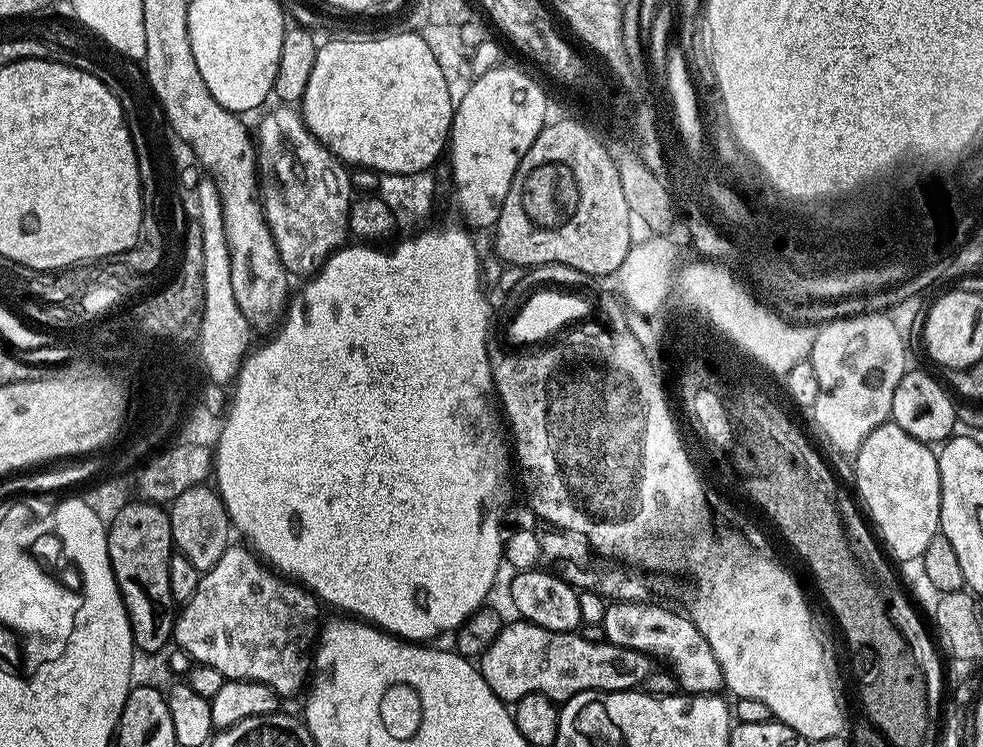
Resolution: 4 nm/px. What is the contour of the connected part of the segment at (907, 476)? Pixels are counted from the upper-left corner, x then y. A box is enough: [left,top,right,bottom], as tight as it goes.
[854,422,940,561]

